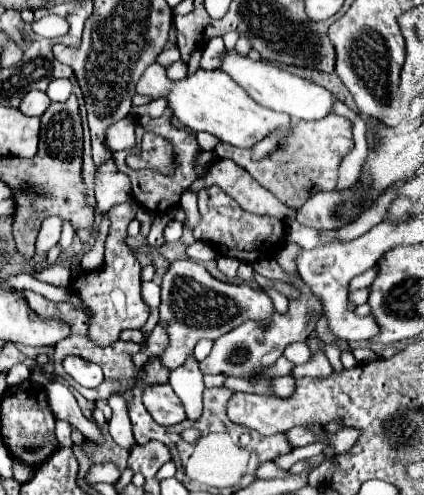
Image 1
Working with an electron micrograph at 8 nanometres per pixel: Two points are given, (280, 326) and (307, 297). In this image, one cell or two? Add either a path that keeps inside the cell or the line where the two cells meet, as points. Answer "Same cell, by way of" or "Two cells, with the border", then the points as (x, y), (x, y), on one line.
Same cell, by way of (298, 317)

